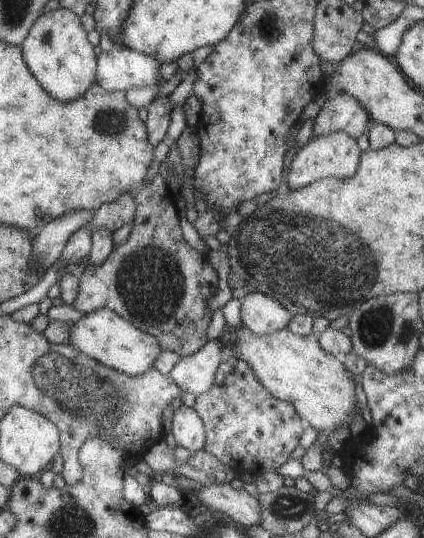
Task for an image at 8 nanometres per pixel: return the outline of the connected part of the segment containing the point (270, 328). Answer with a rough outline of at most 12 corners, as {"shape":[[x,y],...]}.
{"shape":[[249,290],[240,322],[252,335],[286,329],[293,317],[278,301]]}

